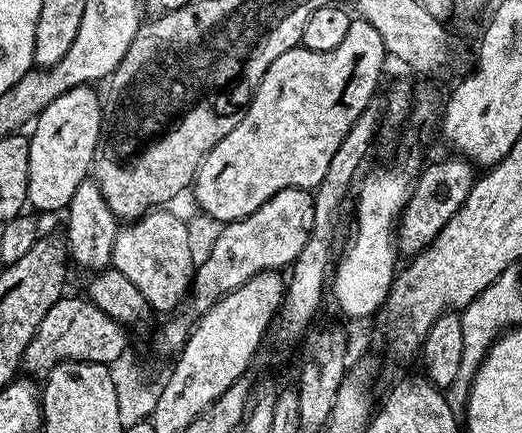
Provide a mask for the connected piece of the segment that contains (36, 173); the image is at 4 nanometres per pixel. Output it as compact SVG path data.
M86 85L55 97L32 124L33 135L28 136L27 203L34 212L64 212L80 183L90 178L103 114L102 96L93 90Z

